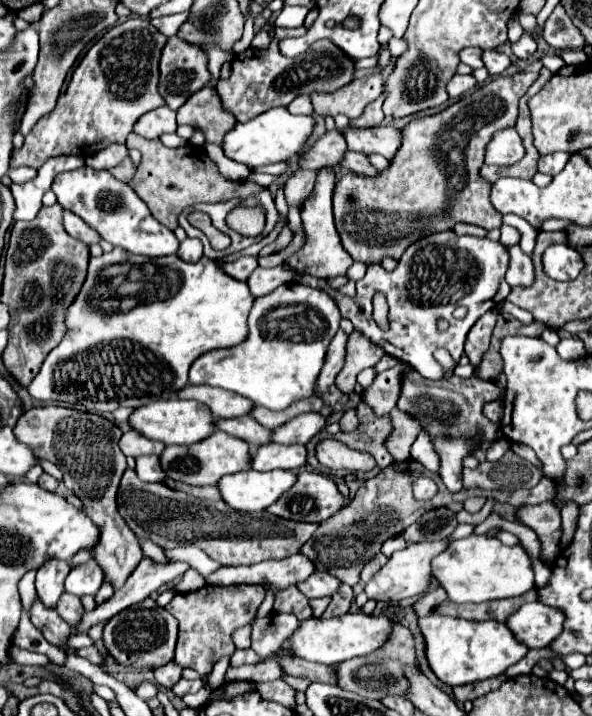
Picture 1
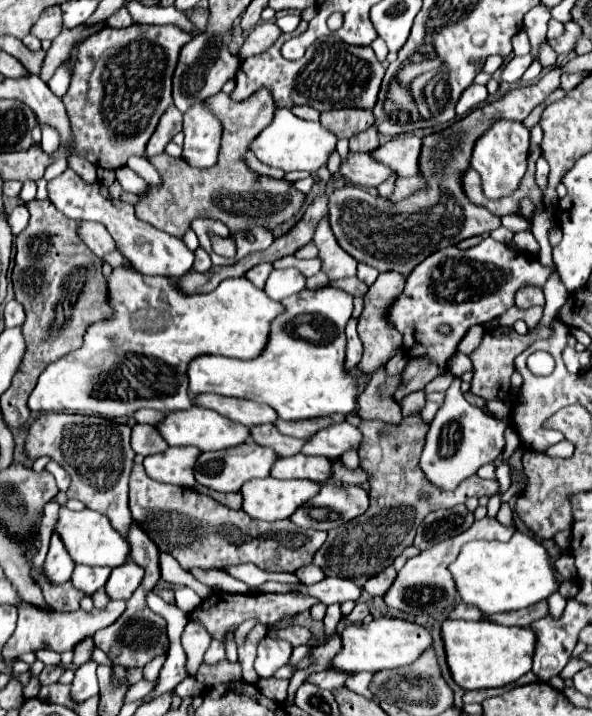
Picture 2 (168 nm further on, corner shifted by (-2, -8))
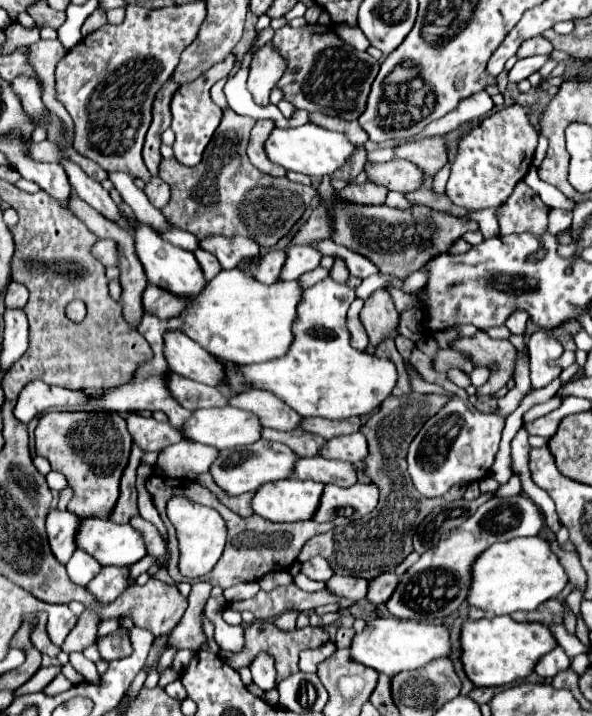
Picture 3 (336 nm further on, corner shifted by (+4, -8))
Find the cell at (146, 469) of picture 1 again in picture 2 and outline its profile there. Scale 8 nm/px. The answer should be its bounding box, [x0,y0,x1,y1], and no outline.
[144,447,198,487]

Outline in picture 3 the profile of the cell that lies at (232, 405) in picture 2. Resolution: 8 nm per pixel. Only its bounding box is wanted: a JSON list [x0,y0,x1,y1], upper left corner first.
[230,389,302,431]

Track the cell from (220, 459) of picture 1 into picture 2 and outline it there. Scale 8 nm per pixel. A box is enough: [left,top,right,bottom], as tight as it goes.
[196,439,276,493]

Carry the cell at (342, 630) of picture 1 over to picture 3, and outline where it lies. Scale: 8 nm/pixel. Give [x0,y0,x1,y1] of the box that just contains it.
[352,619,452,677]

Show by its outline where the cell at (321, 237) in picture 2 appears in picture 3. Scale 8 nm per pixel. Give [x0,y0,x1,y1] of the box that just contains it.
[330,259,348,283]

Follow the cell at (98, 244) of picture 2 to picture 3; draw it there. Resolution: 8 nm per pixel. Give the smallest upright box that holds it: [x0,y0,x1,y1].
[92,239,120,267]

